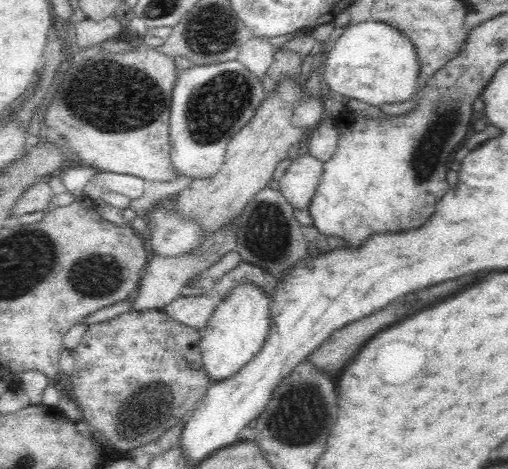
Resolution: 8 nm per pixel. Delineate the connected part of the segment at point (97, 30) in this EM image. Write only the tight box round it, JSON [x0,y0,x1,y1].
[74,17,122,49]

